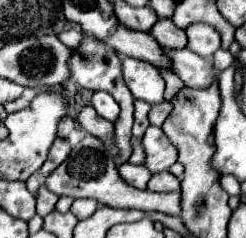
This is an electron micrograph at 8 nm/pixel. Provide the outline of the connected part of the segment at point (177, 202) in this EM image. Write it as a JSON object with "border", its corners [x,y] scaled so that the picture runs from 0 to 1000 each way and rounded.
{"border":[[[346,567],[321,592],[321,626],[297,618],[280,660],[183,752],[183,777],[224,819],[280,819],[297,836],[386,836],[411,861],[451,870],[524,870],[524,878],[573,878],[573,887],[646,887],[671,903],[736,903],[736,819],[728,811],[622,811],[622,803],[573,803],[533,777],[516,777],[467,685],[467,626],[443,626],[419,592],[402,592],[378,567]]]}

